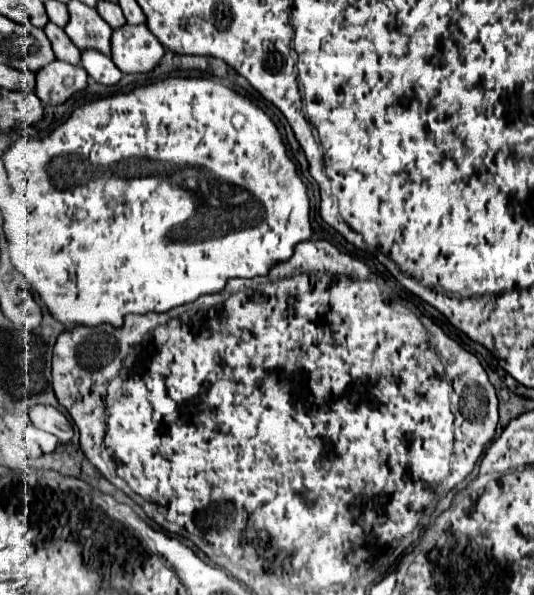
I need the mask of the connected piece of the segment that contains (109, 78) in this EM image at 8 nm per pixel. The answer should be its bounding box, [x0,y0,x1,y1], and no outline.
[82,52,122,86]

